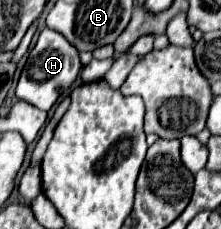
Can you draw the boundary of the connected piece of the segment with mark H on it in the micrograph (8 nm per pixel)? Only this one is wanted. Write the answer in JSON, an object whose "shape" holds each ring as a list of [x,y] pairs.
{"shape":[[[44,28],[38,36],[34,50],[30,52],[30,56],[24,64],[22,76],[16,86],[16,96],[20,100],[26,100],[26,102],[38,106],[40,110],[48,112],[54,106],[54,102],[60,98],[60,94],[72,86],[72,82],[78,78],[80,70],[82,70],[82,62],[80,62],[78,50],[60,32]]]}

